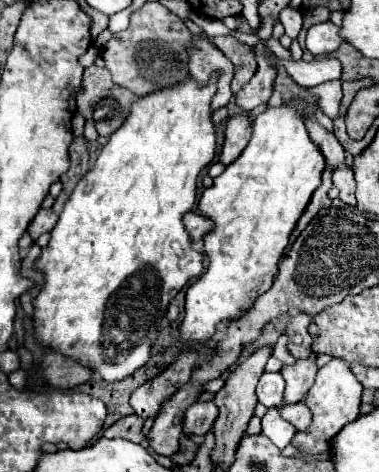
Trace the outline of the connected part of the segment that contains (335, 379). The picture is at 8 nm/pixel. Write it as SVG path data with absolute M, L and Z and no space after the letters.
M332 358L326 366L322 366L318 370L316 380L304 400L304 404L312 410L312 424L308 430L298 432L292 440L292 444L296 444L306 454L322 454L324 450L328 450L330 448L328 440L332 440L344 428L344 424L358 418L360 396L362 396L362 384L352 374L350 364L346 360Z

